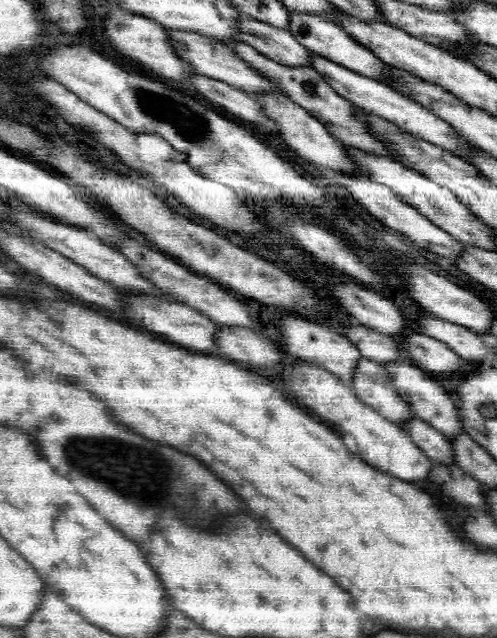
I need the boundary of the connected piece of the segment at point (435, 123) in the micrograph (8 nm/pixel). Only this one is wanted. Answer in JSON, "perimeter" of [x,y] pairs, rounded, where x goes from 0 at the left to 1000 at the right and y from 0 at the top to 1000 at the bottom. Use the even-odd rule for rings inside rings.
{"perimeter":[[[634,83],[628,88],[624,105],[644,114],[684,150],[700,155],[716,168],[732,171],[732,174],[751,176],[765,185],[777,187],[809,201],[809,205],[869,224],[877,230],[901,237],[913,246],[928,248],[934,252],[948,245],[952,237],[964,235],[962,230],[936,219],[901,191],[887,188],[873,176],[813,152],[809,146],[785,139],[781,133],[769,132],[751,122],[740,122],[730,116],[720,116],[712,110],[700,110],[698,105],[676,100]]]}

